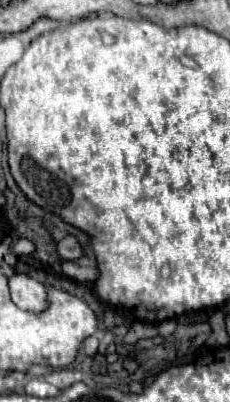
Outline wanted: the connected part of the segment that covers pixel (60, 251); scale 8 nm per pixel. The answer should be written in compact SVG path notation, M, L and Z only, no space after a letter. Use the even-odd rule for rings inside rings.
M65 236L61 242L57 242L55 246L57 250L57 258L63 262L63 260L77 260L81 256L81 246L77 244L77 240L73 236Z

